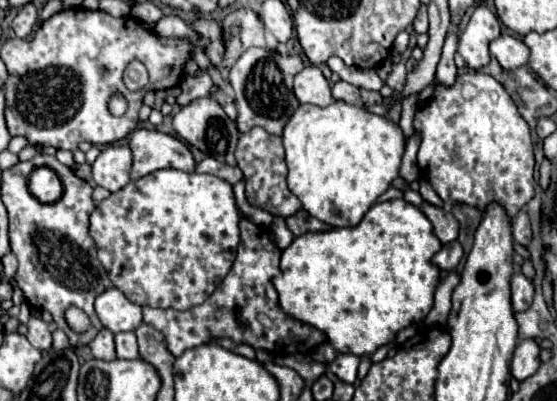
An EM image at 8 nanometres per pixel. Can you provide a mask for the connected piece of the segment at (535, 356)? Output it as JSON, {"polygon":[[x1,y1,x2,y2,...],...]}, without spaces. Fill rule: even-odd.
{"polygon":[[535,340,519,342,519,346,513,352,513,360,511,360,511,376,519,382,527,380,529,376,537,372,539,366,541,366,539,346,535,344]]}

